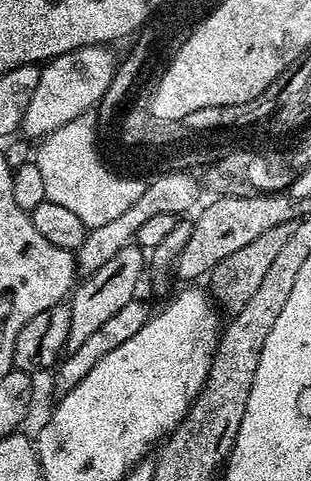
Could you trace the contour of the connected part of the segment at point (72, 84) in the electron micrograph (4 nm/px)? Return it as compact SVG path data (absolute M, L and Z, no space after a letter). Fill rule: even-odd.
M91 44L78 50L70 50L61 56L55 56L40 68L38 86L34 88L34 98L26 106L22 132L25 137L44 138L56 128L74 121L84 112L93 111L100 103L112 76L116 72L118 56L111 47L103 44Z

